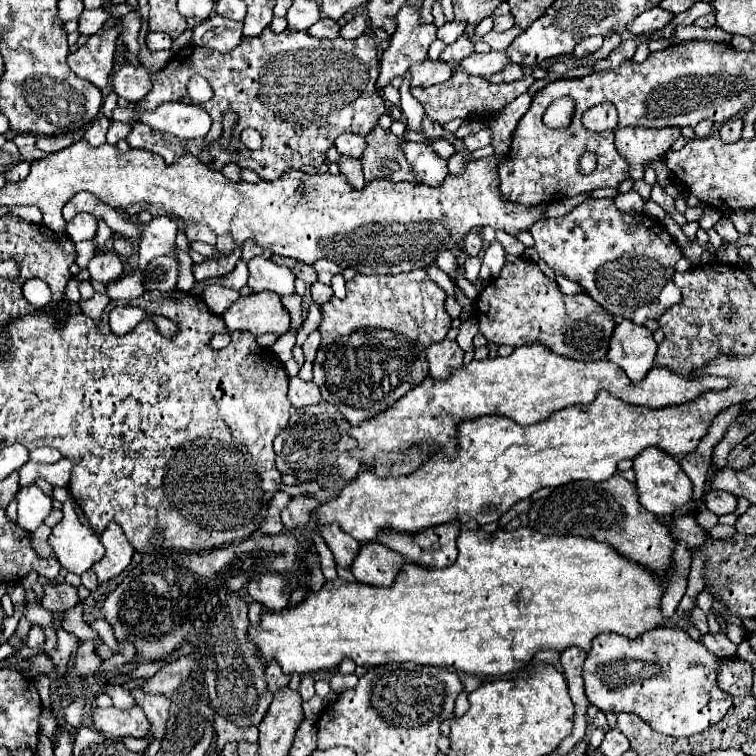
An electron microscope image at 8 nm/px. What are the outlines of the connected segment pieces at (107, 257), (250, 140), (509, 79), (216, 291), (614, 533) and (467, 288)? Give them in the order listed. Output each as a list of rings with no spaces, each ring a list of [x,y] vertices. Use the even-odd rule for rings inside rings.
[[[105,251],[103,255],[97,255],[89,261],[87,271],[91,273],[91,279],[107,285],[107,283],[117,281],[123,275],[123,263],[115,253]]]
[[[247,128],[241,133],[241,142],[251,150],[257,150],[262,145],[262,137],[258,131]]]
[[[507,65],[503,71],[501,71],[501,79],[505,81],[505,83],[513,83],[513,81],[519,81],[523,77],[523,69],[521,69],[521,65]]]
[[[211,283],[211,285],[205,287],[201,297],[213,313],[221,315],[233,301],[239,299],[239,291],[231,289],[231,287],[225,287],[225,285],[219,285],[219,283]]]
[[[619,471],[601,483],[577,481],[553,489],[547,499],[535,501],[531,505],[529,527],[545,535],[573,533],[581,537],[591,537],[599,543],[609,543],[611,547],[617,547],[617,551],[625,557],[637,563],[645,563],[645,567],[653,571],[669,569],[675,547],[675,541],[671,541],[667,527],[659,523],[655,515],[639,503],[635,483],[627,481]]]
[[[463,265],[457,269],[457,277],[455,277],[455,285],[469,297],[469,299],[475,299],[477,297],[477,289],[475,289],[475,285],[465,277],[465,271],[463,271]]]

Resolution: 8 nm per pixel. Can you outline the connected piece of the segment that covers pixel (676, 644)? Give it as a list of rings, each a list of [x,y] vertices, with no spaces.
[[[659,627],[643,633],[637,639],[627,639],[613,633],[603,633],[593,641],[583,665],[585,695],[605,713],[635,713],[647,721],[657,733],[671,737],[689,737],[719,723],[731,707],[731,697],[717,687],[719,657],[703,643],[693,641],[681,627]]]

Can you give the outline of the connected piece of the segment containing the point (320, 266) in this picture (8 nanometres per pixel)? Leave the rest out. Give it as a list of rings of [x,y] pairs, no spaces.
[[[319,259],[313,267],[315,267],[317,275],[319,275],[319,281],[325,283],[325,285],[329,285],[331,279],[333,279],[333,275],[337,275],[341,271],[339,265],[333,263],[333,261],[329,261],[329,259]]]

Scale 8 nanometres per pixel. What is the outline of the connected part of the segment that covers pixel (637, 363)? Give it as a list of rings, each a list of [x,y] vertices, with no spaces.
[[[623,319],[611,335],[607,359],[617,363],[631,381],[641,381],[653,367],[655,351],[657,343],[653,339],[653,331],[645,325]]]

